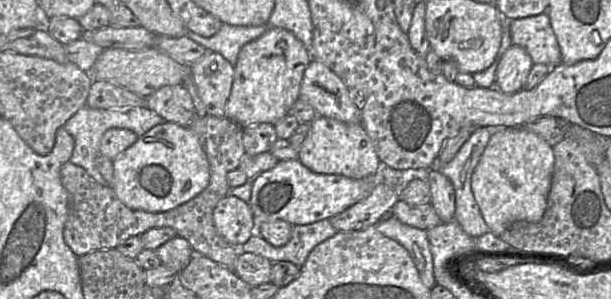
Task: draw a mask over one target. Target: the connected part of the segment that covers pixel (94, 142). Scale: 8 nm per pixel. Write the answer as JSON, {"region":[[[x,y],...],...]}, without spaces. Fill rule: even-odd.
{"region":[[[85,104],[63,125],[63,128],[66,129],[75,141],[69,161],[84,168],[100,185],[108,185],[96,166],[96,157],[99,154],[100,141],[103,134],[110,128],[123,128],[134,132],[140,137],[152,127],[163,122],[165,120],[161,116],[145,105],[126,109],[93,109]]]}

